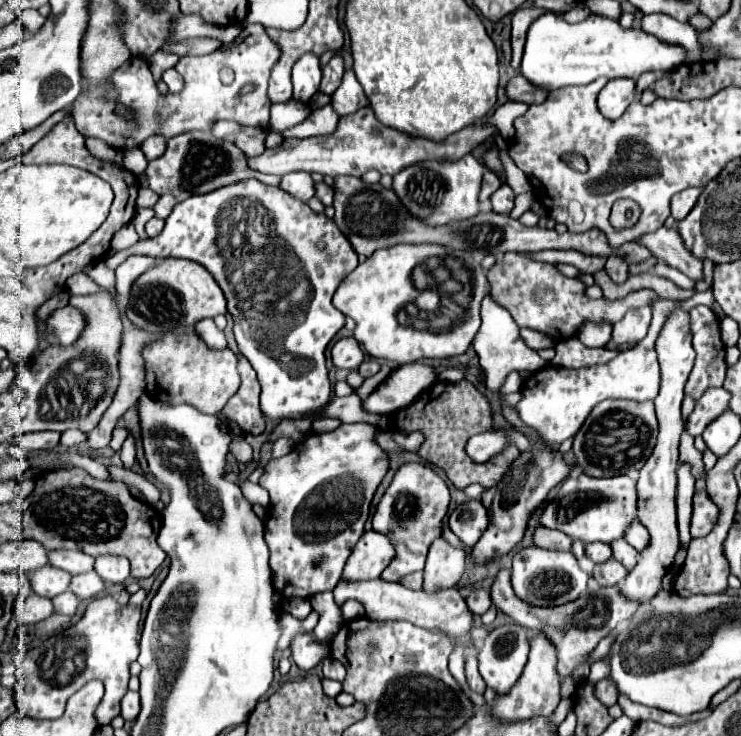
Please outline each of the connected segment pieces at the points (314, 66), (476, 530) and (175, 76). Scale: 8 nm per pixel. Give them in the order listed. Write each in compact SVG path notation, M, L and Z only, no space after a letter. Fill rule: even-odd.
M303 54L293 66L293 98L309 102L319 90L321 62L317 54Z
M467 500L459 504L449 516L449 528L467 546L473 546L489 524L487 510L479 500Z
M169 68L163 72L163 80L169 86L169 92L179 92L183 88L183 78L179 76L179 72L175 68Z

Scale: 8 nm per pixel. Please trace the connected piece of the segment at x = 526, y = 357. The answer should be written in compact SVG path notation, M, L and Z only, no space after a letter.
M483 300L481 302L481 328L473 340L473 348L481 360L483 376L485 376L485 386L491 392L499 392L507 374L513 370L529 370L537 372L539 368L545 368L547 362L539 358L535 350L531 350L519 336L519 326L513 322L511 314L503 310L495 300Z

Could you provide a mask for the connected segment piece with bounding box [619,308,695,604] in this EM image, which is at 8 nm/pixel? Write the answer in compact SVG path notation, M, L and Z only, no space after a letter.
M681 308L675 310L675 314L667 316L667 322L663 324L663 330L659 332L659 338L655 342L655 350L659 356L661 366L661 386L659 394L655 398L657 408L657 420L659 420L659 436L657 446L645 466L639 472L637 480L637 492L639 492L639 520L647 526L651 534L649 546L641 552L639 564L627 574L627 578L619 584L621 594L625 598L631 598L639 604L651 600L659 590L663 576L673 566L675 554L679 550L679 534L677 534L677 516L675 516L675 492L677 492L677 448L679 448L679 436L683 432L683 416L681 416L681 402L683 402L683 388L687 382L687 376L693 368L695 350L691 346L691 326L689 326L689 312L683 312Z

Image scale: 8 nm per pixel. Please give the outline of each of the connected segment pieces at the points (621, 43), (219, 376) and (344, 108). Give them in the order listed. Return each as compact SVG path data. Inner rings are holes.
M545 12L527 30L525 54L521 62L521 74L535 86L557 90L561 86L585 86L593 80L605 78L637 78L643 72L671 70L683 64L685 52L681 46L659 42L655 36L643 30L623 30L619 22L591 14L587 20L569 24L563 16Z
M181 328L179 332L165 334L159 342L143 350L147 392L151 398L159 398L171 404L189 402L205 414L217 414L229 398L239 390L239 358L229 350L211 350L195 334L195 328Z
M347 70L341 86L331 96L331 106L335 108L335 112L339 116L345 116L345 114L351 114L351 112L367 106L367 104L369 104L367 96L365 96L359 80L355 78L355 72Z

